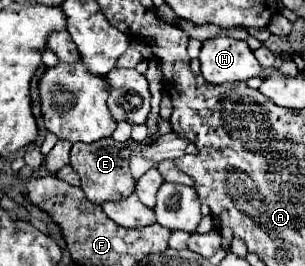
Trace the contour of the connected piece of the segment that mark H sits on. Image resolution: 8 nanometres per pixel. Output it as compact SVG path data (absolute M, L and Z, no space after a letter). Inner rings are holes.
M213 37L203 41L199 63L201 75L213 85L247 81L263 71L247 41L233 37Z

